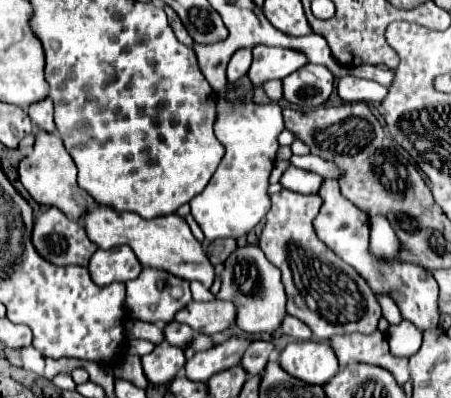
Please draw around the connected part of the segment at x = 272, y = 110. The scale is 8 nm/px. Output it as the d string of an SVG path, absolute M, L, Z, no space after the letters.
M224 95L216 103L216 123L214 131L218 141L224 145L226 153L214 171L212 179L192 201L192 215L204 231L206 241L222 237L244 237L248 235L270 211L270 171L274 167L278 141L276 137L284 131L282 109L278 102L270 105L228 101Z

